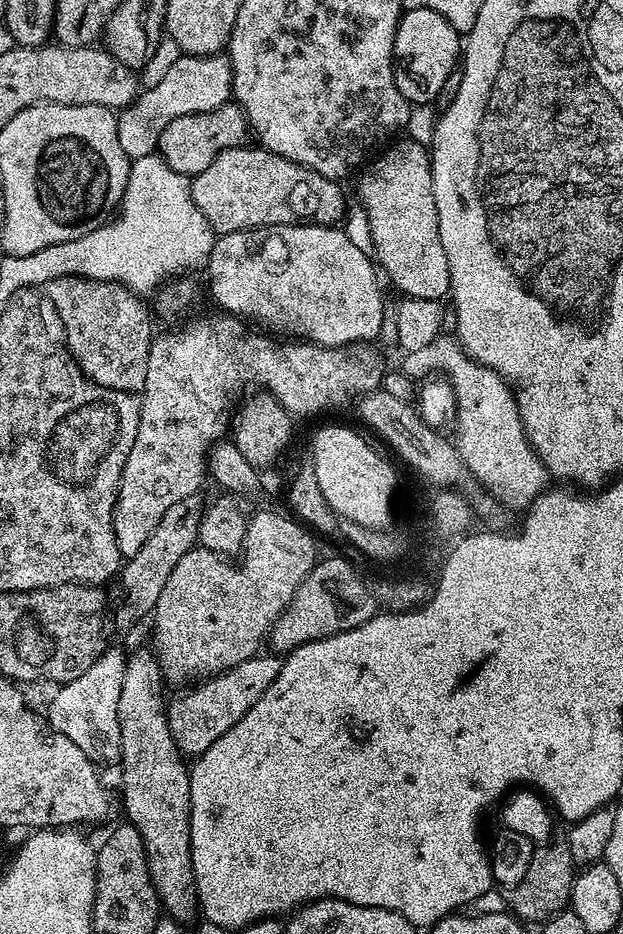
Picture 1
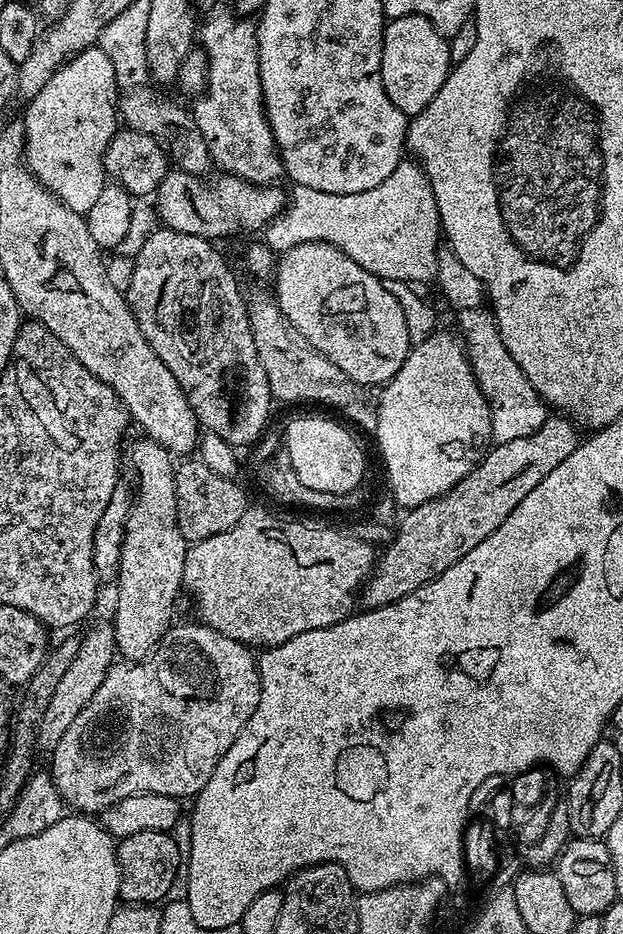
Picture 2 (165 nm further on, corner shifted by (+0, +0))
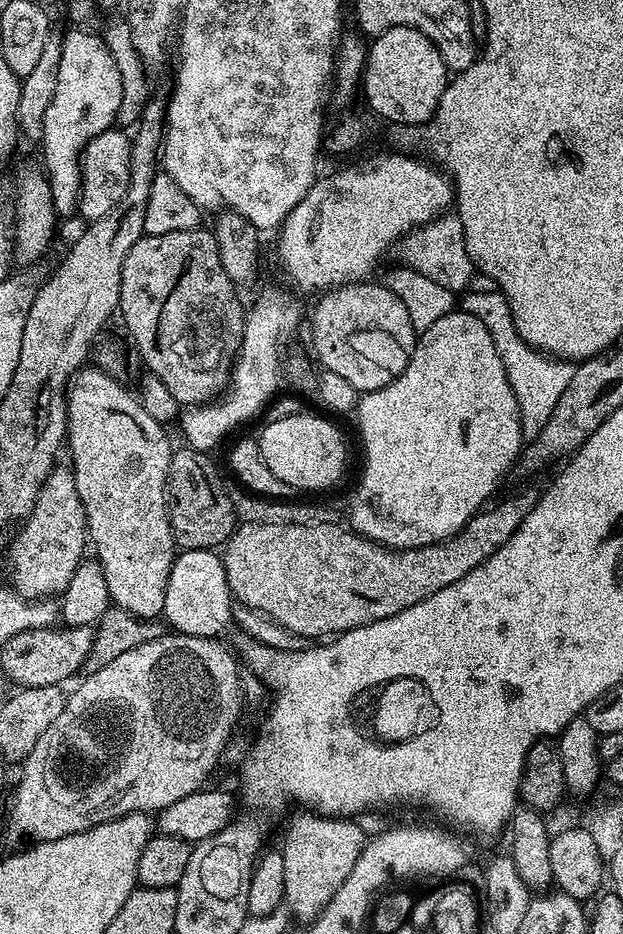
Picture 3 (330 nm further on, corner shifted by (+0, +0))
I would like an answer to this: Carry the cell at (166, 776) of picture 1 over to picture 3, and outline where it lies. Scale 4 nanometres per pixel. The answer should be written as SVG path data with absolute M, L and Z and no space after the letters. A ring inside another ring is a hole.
M85 366L72 377L67 389L66 399L68 402L68 434L66 437L67 451L72 451L72 461L70 467L74 474L74 482L78 486L78 498L82 498L84 507L84 520L88 523L86 533L87 539L96 543L95 559L99 560L102 570L106 574L106 586L110 590L112 604L117 608L125 608L130 614L134 614L140 620L156 620L164 611L166 602L166 586L170 578L172 563L176 561L178 555L178 545L168 517L168 471L172 461L174 445L168 441L165 425L159 424L146 410L140 405L139 399L132 396L116 381L117 377L111 372L104 371L99 366Z

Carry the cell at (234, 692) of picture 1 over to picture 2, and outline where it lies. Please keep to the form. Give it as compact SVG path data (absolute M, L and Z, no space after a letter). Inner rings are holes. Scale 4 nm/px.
M179 624L169 628L147 660L113 663L102 686L94 690L94 698L66 726L62 742L50 753L50 771L69 809L80 814L102 814L122 798L147 792L194 798L210 782L222 754L230 750L234 738L254 714L260 697L260 666L253 649L207 624Z

